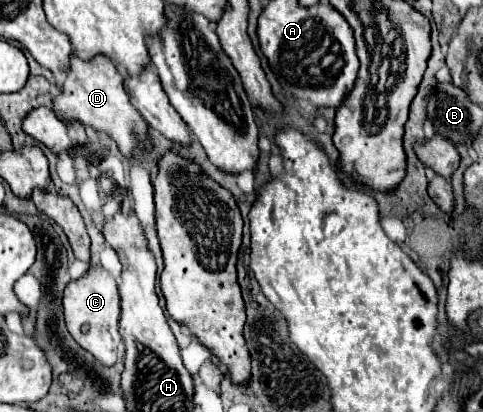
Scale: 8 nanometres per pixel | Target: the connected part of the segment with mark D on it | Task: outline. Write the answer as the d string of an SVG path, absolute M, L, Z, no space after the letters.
M72 55L70 73L66 75L62 85L62 95L54 99L54 113L58 113L62 121L80 121L94 127L96 131L106 133L110 139L116 141L120 153L128 159L154 149L154 143L148 135L148 123L130 103L130 97L124 89L124 77L108 57L94 57L94 61L78 61L78 57Z

